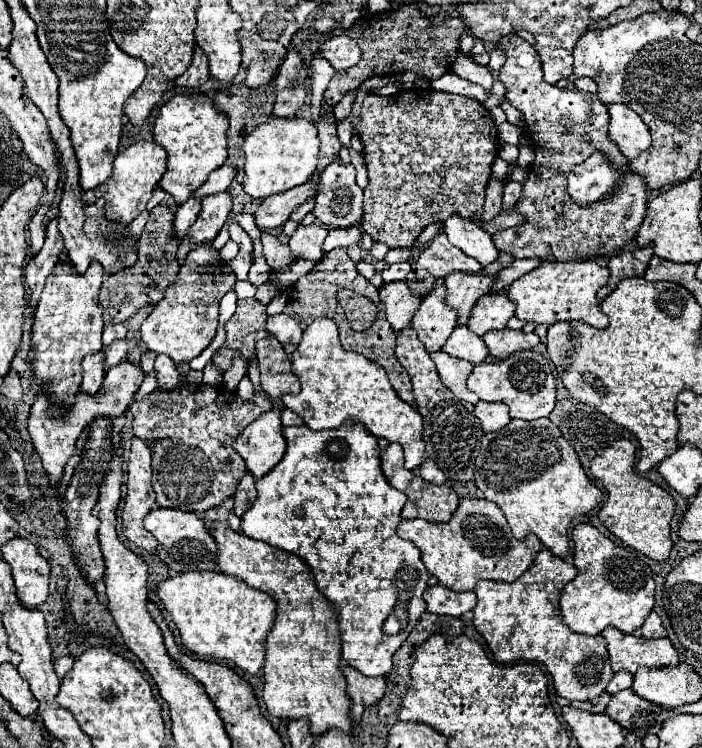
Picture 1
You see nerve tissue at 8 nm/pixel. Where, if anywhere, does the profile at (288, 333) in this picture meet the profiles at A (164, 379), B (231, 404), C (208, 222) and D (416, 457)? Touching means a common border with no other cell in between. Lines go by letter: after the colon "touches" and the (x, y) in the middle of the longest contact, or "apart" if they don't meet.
A: apart
B: apart
C: apart
D: touches (301, 337)

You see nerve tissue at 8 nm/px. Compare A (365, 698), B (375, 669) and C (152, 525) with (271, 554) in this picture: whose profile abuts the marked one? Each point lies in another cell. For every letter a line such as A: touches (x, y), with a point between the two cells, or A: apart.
A: touches (346, 683)
B: touches (314, 583)
C: touches (216, 545)

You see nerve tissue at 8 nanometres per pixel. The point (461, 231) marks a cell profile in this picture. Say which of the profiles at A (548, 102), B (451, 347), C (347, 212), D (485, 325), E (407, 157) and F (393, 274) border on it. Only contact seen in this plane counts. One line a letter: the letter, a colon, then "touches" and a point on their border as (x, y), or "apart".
A: touches (494, 243)
B: apart
C: apart
D: apart
E: touches (459, 214)
F: apart

